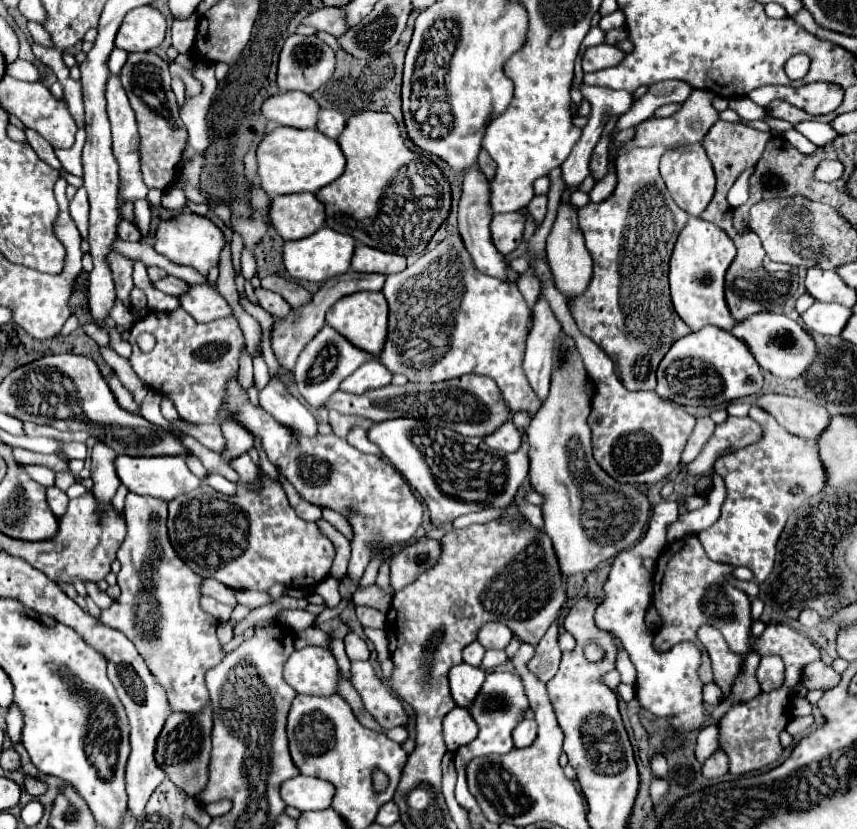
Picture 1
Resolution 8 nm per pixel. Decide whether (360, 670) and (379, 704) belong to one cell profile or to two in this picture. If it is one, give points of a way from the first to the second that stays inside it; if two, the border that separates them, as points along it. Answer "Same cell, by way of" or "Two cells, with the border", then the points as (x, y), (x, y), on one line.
Same cell, by way of (373, 684)

